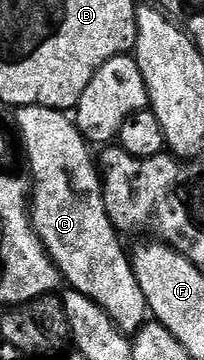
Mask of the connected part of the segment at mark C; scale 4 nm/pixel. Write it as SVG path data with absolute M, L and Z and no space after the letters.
M23 105L17 110L16 113L16 132L20 138L21 148L24 150L24 157L28 162L28 168L30 176L32 178L32 200L30 203L30 222L34 225L36 235L44 243L47 255L54 260L54 265L59 271L61 280L70 284L69 288L75 293L80 295L88 295L88 299L92 299L92 303L96 303L101 309L109 315L112 319L112 323L116 323L116 327L127 335L133 335L140 331L140 327L146 324L148 320L148 310L146 307L146 300L144 299L144 291L140 291L140 283L136 283L136 275L134 274L134 266L132 264L131 254L126 253L126 249L122 246L123 238L120 236L117 229L115 229L112 219L108 215L106 210L106 195L104 192L104 181L100 176L99 166L90 158L90 152L92 152L91 146L88 144L85 137L82 136L77 125L73 120L61 109L49 109L48 107L40 107L39 105Z

